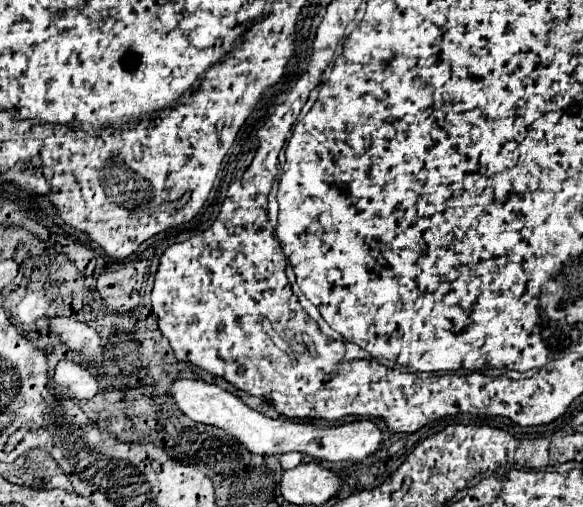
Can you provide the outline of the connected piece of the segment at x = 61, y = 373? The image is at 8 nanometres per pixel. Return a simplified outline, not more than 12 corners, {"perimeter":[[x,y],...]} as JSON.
{"perimeter":[[75,360],[57,364],[53,386],[71,398],[93,398],[97,374]]}

